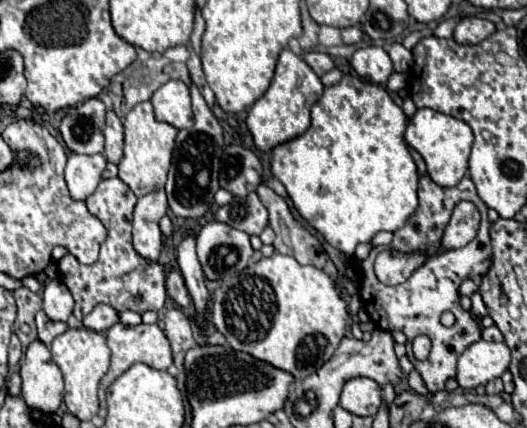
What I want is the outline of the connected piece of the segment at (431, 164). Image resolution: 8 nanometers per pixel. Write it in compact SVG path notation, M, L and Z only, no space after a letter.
M419 109L409 119L409 125L405 131L405 141L421 153L421 157L427 163L427 173L431 175L431 179L437 185L455 187L465 177L467 161L469 161L469 153L471 153L471 145L473 145L473 131L465 121L439 113L439 111L433 111L433 109Z

